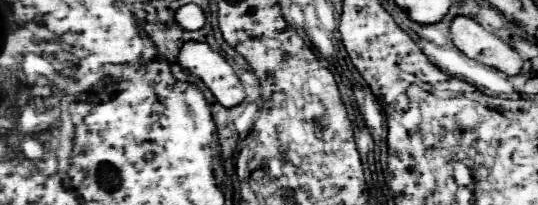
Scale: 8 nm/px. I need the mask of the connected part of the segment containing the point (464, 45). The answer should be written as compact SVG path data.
M456 17L450 25L450 37L456 49L470 59L478 59L480 63L494 67L510 77L522 71L520 55L470 17Z

